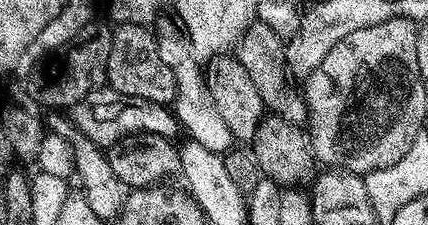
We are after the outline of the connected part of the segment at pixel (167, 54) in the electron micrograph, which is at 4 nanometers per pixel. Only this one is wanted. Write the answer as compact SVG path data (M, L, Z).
M174 24L174 26L157 29L156 37L161 59L175 72L178 95L172 103L172 110L178 119L179 127L190 133L189 141L202 145L204 149L214 148L216 154L218 154L218 148L229 151L235 145L236 139L232 136L228 124L224 124L224 116L220 116L216 108L216 100L212 100L212 92L208 92L203 65L195 56L194 49L187 40L186 31L181 25Z

